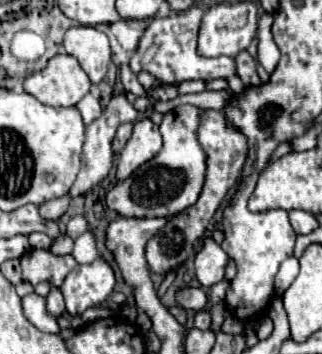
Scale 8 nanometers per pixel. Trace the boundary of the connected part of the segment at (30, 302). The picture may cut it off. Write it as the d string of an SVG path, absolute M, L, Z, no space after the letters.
M29 294L23 298L23 314L25 318L39 328L41 332L51 332L51 334L59 334L59 326L57 320L53 316L47 316L45 312L45 300L37 294Z

